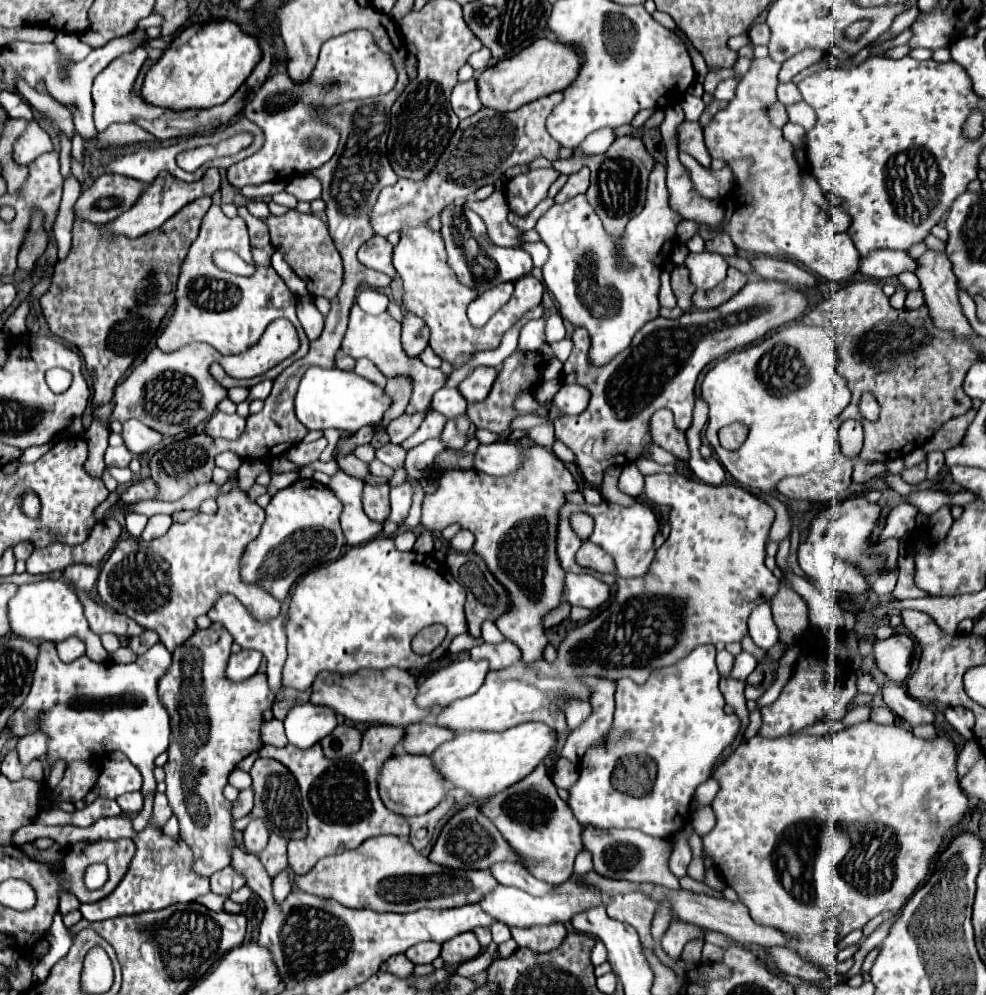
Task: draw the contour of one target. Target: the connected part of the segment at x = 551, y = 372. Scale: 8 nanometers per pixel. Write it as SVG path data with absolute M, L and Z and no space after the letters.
M553 358L553 360L547 362L547 366L545 366L545 372L543 372L541 384L549 382L549 380L557 380L557 378L561 378L561 372L563 372L563 362L559 362L557 358Z

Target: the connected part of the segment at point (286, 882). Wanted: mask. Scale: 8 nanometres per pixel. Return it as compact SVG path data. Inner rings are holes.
M289 870L273 878L273 892L275 892L275 898L277 898L279 902L291 892L291 884L293 884L293 882L291 882L291 874L289 874Z

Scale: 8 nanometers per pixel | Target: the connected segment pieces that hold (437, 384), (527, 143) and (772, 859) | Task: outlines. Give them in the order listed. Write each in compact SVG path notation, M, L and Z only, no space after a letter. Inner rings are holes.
M353 304L351 316L349 316L349 328L343 338L341 350L343 350L343 354L347 354L355 360L369 358L383 372L385 378L407 376L413 382L413 394L405 408L405 414L415 414L417 410L427 410L431 396L445 384L445 374L441 370L427 368L417 356L413 358L401 348L401 324L389 312L371 316L371 314L365 314L357 304Z
M553 92L549 96L543 96L539 100L533 100L533 102L525 104L519 110L513 110L513 112L497 112L493 108L481 108L477 114L461 120L459 128L455 130L453 138L449 140L445 152L441 154L441 158L439 158L435 170L429 174L429 178L425 178L423 182L411 182L411 180L399 178L397 184L387 186L387 188L381 190L375 206L369 212L369 222L371 222L371 228L375 230L375 234L389 236L391 232L399 232L405 224L417 226L417 224L425 222L427 218L439 216L439 212L445 206L449 206L451 202L471 196L477 188L481 188L485 184L495 184L495 180L499 180L499 176L503 176L503 172L509 170L511 166L527 164L527 162L531 162L537 156L545 156L547 160L555 160L559 144L549 136L549 132L545 128L545 120L547 120L549 112L561 100L563 100L563 94L561 92Z
M873 720L853 724L847 730L835 732L831 736L799 734L791 738L773 740L755 736L741 744L733 754L729 754L727 760L713 772L713 778L719 782L719 792L711 804L717 816L717 824L709 834L703 836L703 858L713 858L725 884L739 894L741 902L749 908L757 924L771 924L773 928L791 934L795 950L803 958L821 964L827 970L833 970L835 966L837 942L843 936L847 936L853 930L863 930L865 924L881 912L899 912L905 906L909 896L913 896L913 892L931 874L931 864L939 856L945 836L953 834L959 828L969 810L969 800L965 792L961 792L957 774L957 748L951 740L941 736L933 740L917 738L911 730L903 726L883 726Z

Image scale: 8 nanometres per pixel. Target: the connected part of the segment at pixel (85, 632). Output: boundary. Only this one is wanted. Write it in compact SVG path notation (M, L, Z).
M41 580L35 584L25 584L19 586L19 592L9 600L9 620L11 620L11 630L27 640L47 640L47 642L61 642L69 636L77 636L86 645L86 655L95 662L105 662L109 654L103 648L99 636L89 630L83 604L77 598L75 590L71 590L63 580Z

